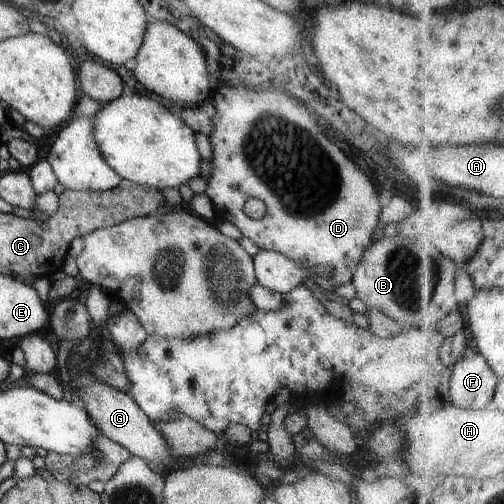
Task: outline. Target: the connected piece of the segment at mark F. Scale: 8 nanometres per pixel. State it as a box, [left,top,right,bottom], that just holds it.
[452,356,499,410]

